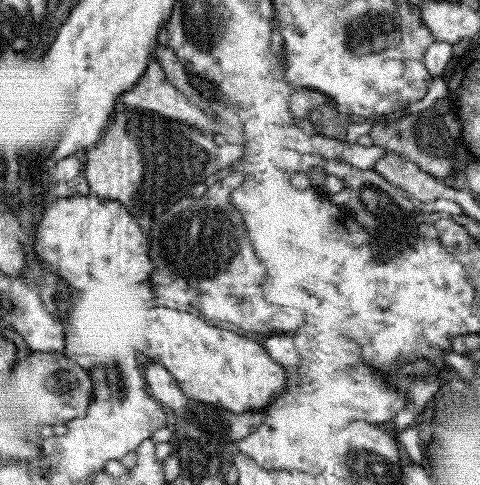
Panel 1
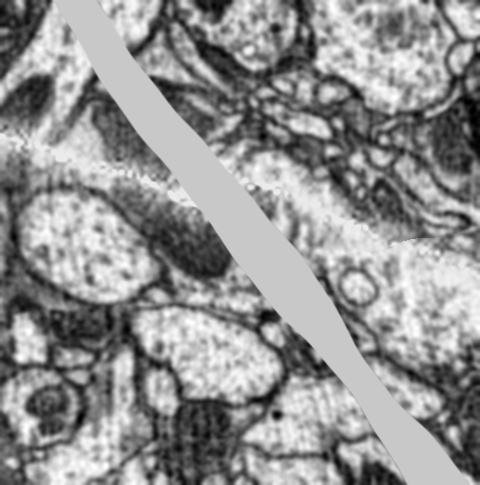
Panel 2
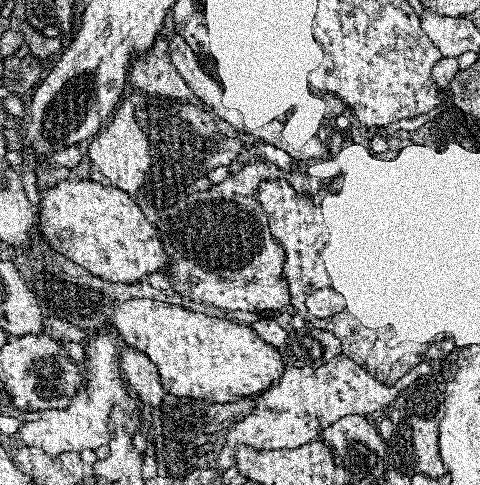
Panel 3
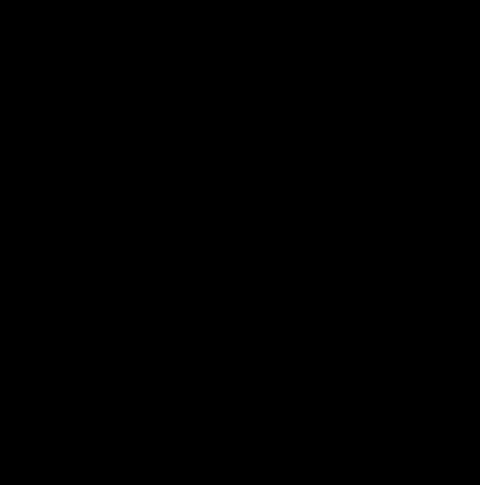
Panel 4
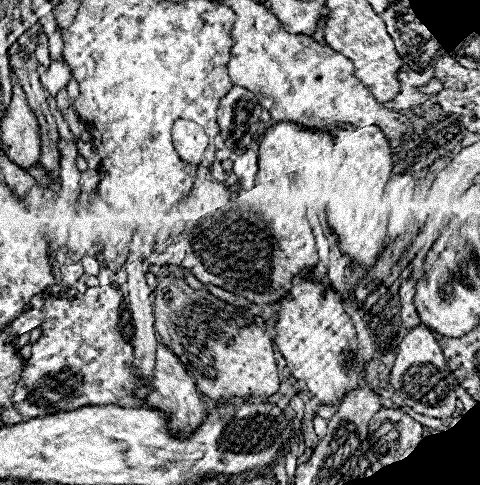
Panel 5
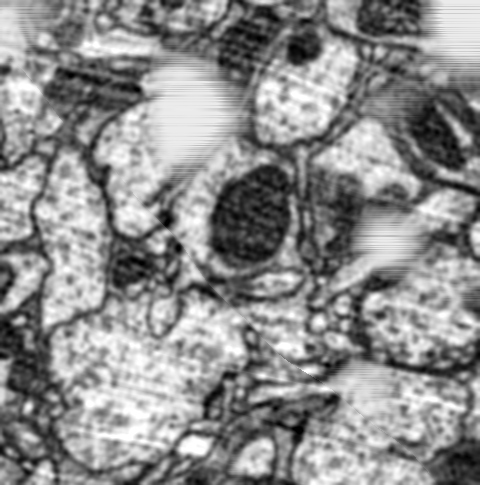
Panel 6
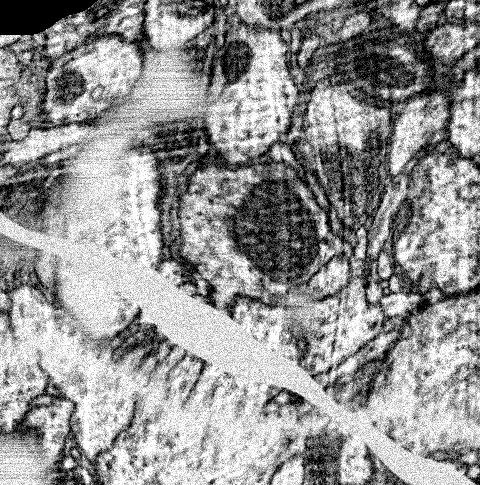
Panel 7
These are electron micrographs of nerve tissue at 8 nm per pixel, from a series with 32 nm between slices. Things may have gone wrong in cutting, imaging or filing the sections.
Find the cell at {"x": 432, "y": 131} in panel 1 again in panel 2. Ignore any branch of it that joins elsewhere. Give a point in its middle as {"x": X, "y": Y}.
{"x": 438, "y": 144}

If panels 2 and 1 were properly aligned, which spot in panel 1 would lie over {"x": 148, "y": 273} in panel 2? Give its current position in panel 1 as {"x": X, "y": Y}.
{"x": 134, "y": 271}

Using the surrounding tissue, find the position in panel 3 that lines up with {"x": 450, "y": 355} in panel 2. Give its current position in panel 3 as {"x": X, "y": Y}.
{"x": 405, "y": 350}

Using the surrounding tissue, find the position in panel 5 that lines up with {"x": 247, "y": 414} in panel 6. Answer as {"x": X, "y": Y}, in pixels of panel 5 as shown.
{"x": 59, "y": 157}

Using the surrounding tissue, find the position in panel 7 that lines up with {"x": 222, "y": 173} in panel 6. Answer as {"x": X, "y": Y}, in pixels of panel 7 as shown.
{"x": 212, "y": 212}

